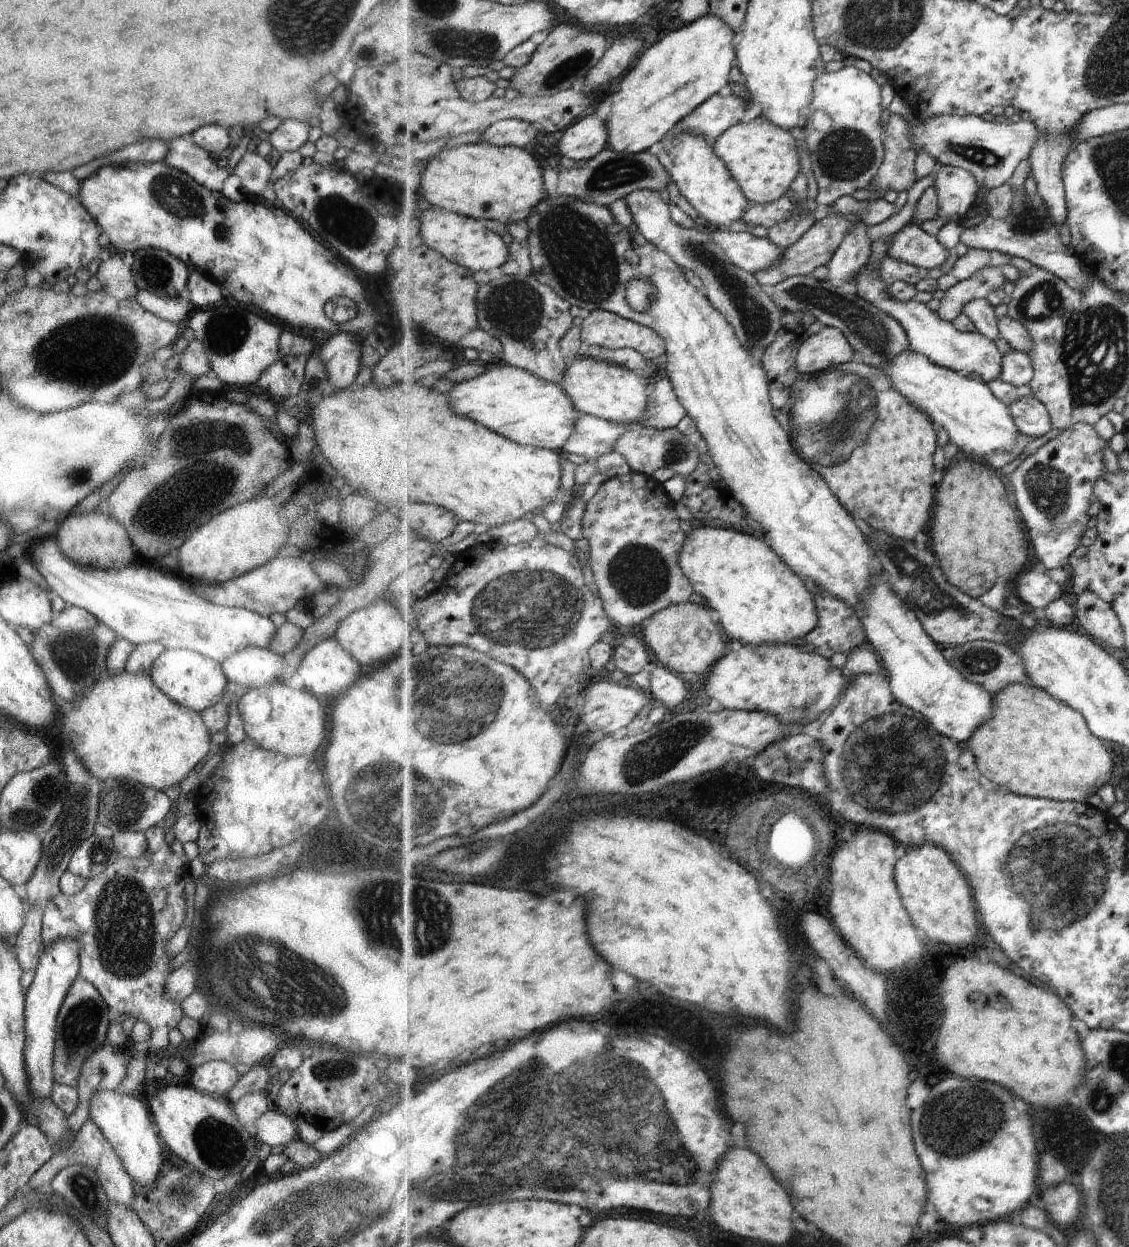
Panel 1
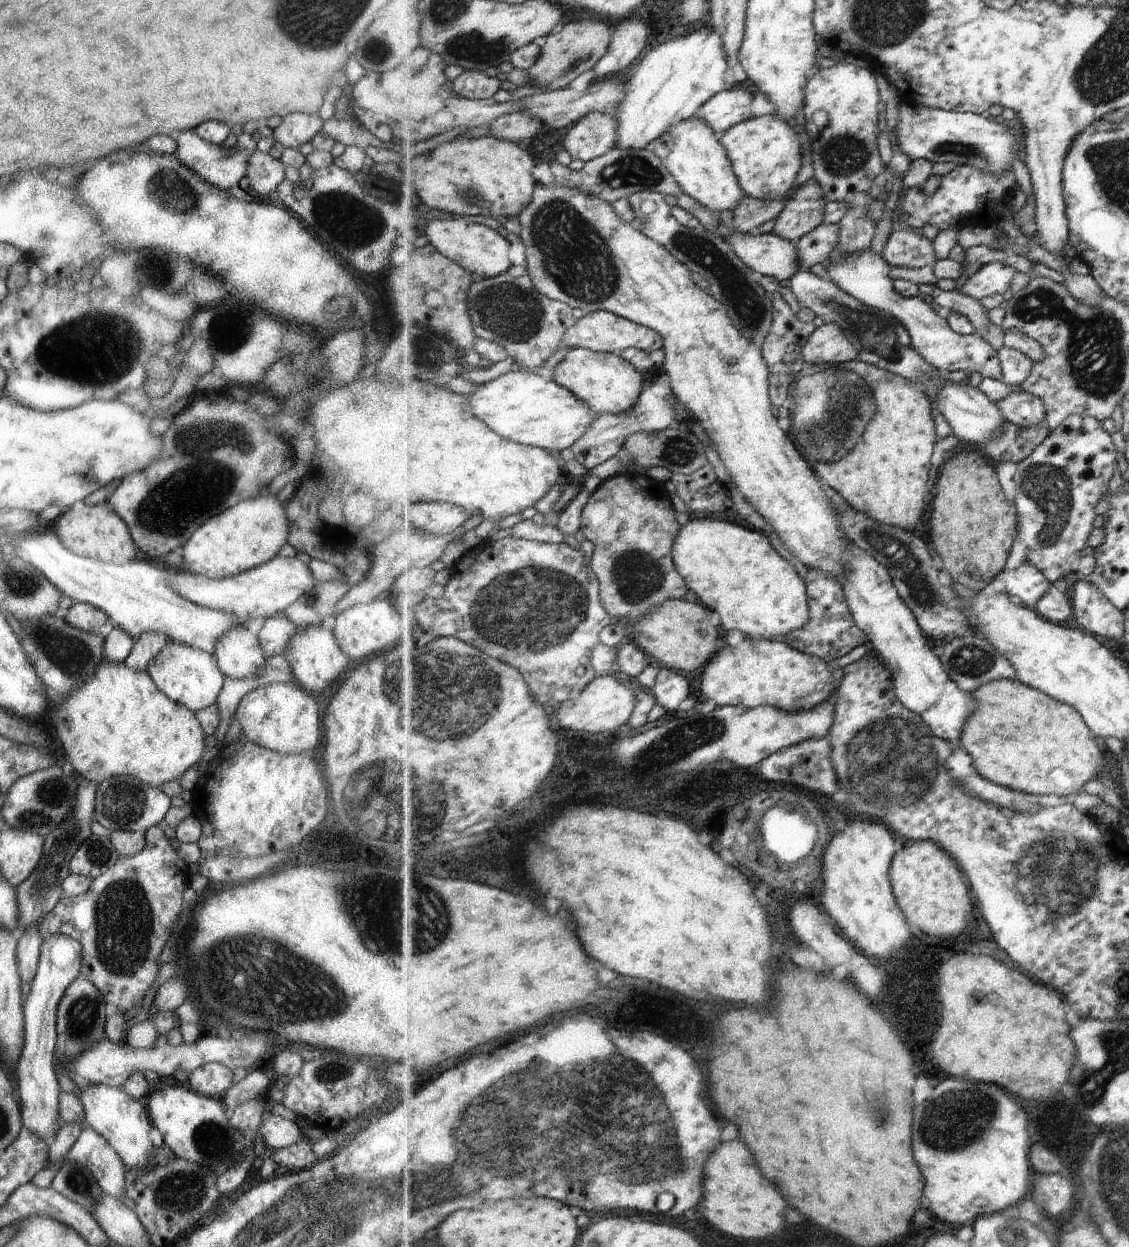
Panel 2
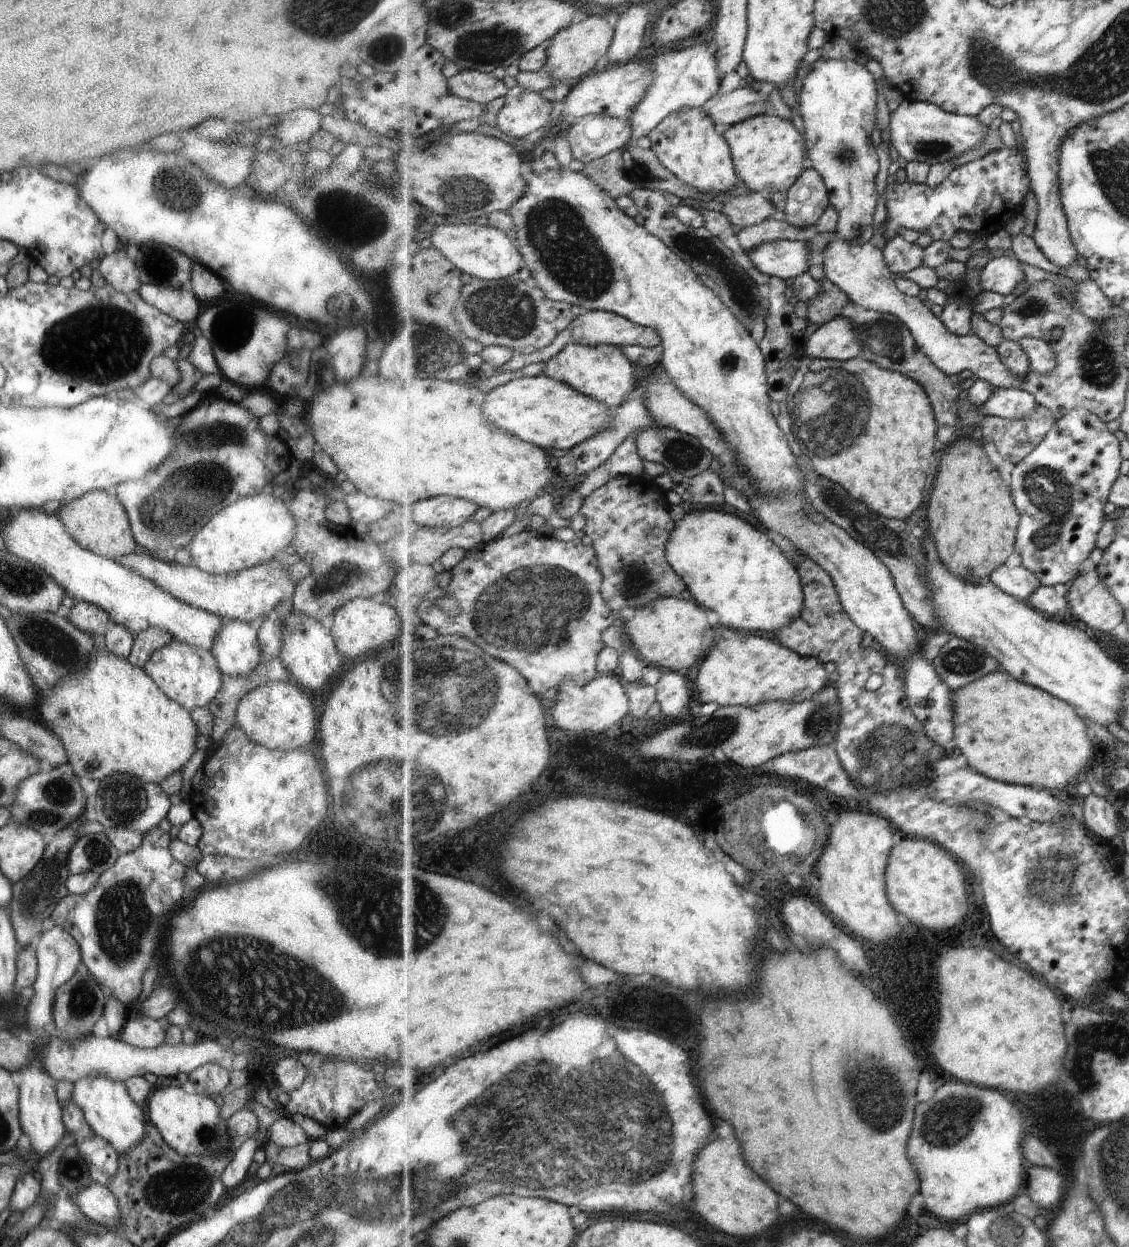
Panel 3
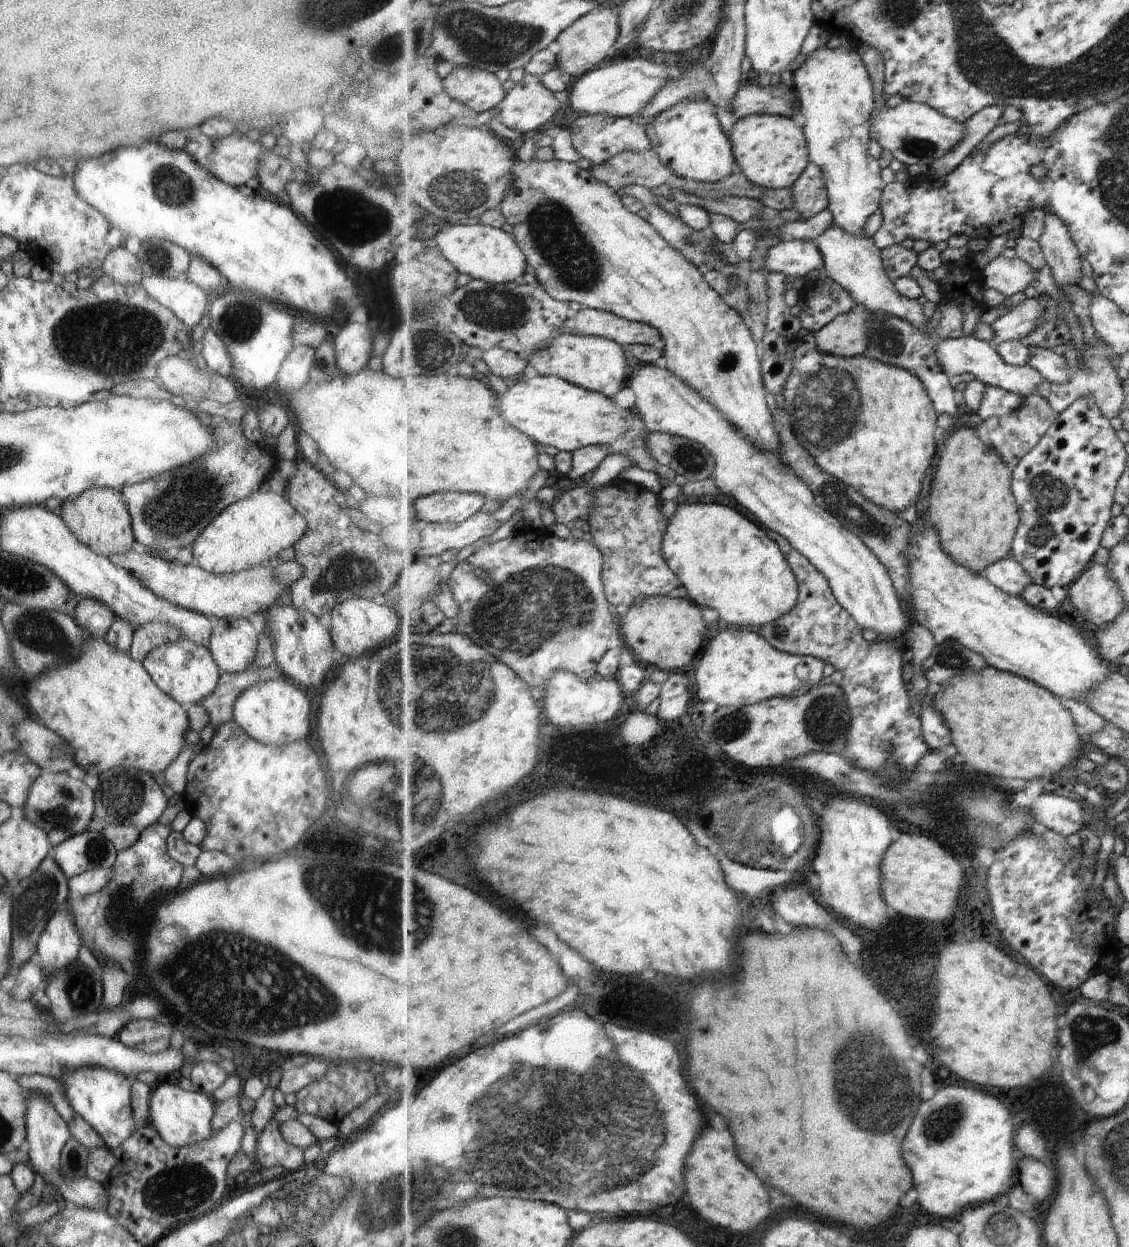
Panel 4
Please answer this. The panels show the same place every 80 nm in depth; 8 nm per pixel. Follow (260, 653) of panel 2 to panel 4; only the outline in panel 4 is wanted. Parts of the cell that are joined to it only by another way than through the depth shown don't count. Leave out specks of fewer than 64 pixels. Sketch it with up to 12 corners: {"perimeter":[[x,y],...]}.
{"perimeter":[[247,618],[216,621],[208,650],[221,672],[252,668],[259,635]]}

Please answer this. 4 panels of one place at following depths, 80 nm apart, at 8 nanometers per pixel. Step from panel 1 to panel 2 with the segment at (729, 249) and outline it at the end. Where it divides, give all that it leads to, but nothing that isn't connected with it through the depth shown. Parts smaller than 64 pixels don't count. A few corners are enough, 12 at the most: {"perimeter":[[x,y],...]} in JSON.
{"perimeter":[[772,232],[726,242],[782,284],[802,271],[798,243]]}

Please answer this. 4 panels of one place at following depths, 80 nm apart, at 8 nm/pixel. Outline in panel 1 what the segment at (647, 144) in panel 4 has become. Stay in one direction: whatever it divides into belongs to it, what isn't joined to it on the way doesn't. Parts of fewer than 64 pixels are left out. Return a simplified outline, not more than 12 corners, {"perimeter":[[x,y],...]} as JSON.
{"perimeter":[[591,115],[567,129],[564,157],[590,161],[612,149],[606,121]]}

